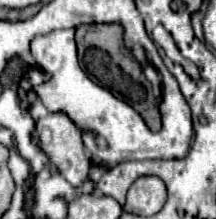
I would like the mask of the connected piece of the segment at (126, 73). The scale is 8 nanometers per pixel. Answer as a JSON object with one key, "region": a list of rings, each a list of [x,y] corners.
{"region":[[[84,24],[76,28],[76,44],[78,44],[78,60],[86,74],[106,90],[110,90],[116,98],[122,98],[128,102],[136,112],[144,118],[146,126],[152,132],[160,130],[160,112],[156,98],[152,94],[150,82],[144,78],[142,68],[138,60],[132,56],[132,52],[124,46],[122,40],[122,26],[120,24]]]}

